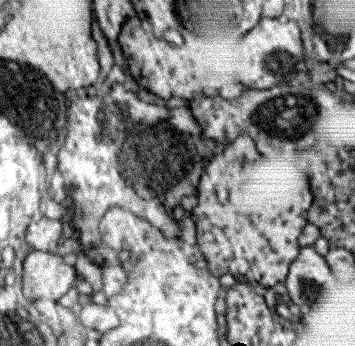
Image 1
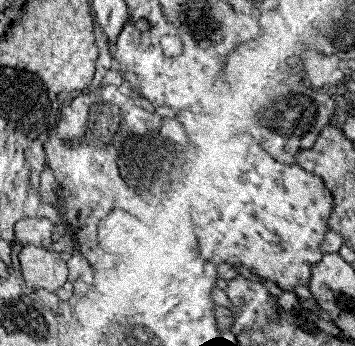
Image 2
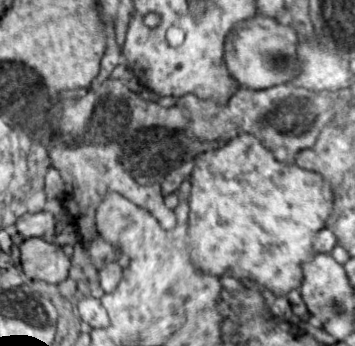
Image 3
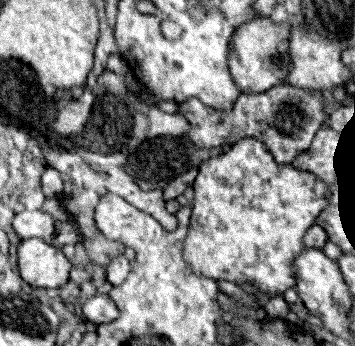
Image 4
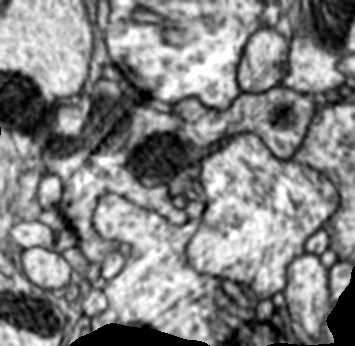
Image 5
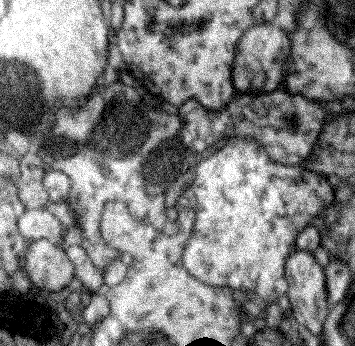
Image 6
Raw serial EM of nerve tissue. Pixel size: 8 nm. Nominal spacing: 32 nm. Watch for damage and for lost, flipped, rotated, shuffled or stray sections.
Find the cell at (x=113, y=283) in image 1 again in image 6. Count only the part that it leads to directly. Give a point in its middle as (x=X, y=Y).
(x=114, y=274)

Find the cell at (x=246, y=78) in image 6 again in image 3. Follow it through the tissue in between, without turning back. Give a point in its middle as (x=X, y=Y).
(x=261, y=54)

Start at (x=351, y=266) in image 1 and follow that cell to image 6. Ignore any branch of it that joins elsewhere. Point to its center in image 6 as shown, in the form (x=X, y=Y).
(x=338, y=275)

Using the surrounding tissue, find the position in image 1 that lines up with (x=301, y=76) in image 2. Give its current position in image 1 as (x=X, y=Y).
(x=299, y=77)

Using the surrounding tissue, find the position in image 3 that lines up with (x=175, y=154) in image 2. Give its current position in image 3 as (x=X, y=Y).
(x=177, y=139)

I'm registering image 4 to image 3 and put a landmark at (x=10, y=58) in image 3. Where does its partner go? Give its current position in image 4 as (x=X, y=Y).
(x=8, y=56)

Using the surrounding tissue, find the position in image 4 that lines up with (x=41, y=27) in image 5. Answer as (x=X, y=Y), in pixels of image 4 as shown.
(x=46, y=10)

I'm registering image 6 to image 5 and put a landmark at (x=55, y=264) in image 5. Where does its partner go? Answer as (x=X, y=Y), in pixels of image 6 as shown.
(x=60, y=262)

